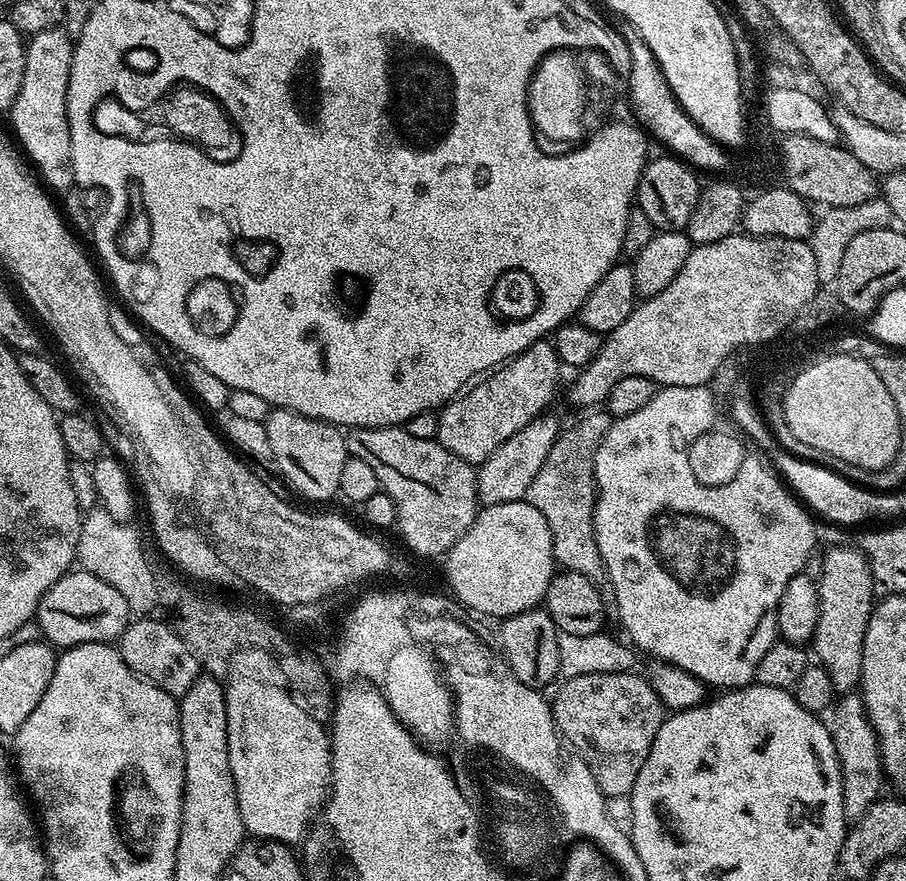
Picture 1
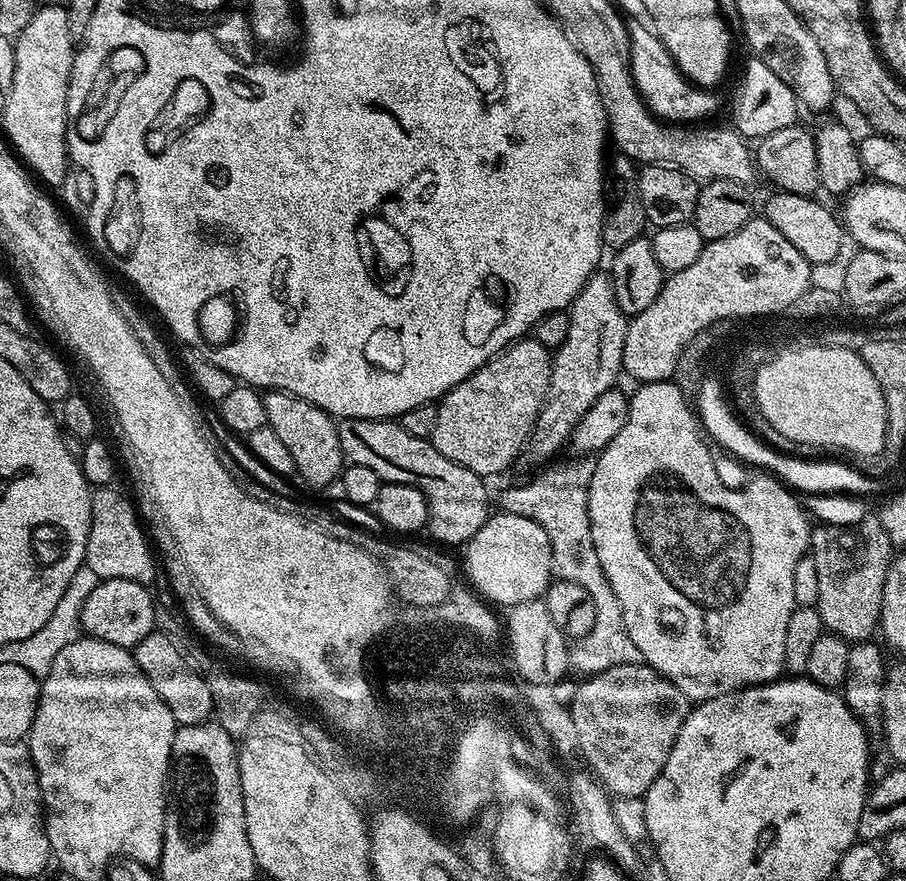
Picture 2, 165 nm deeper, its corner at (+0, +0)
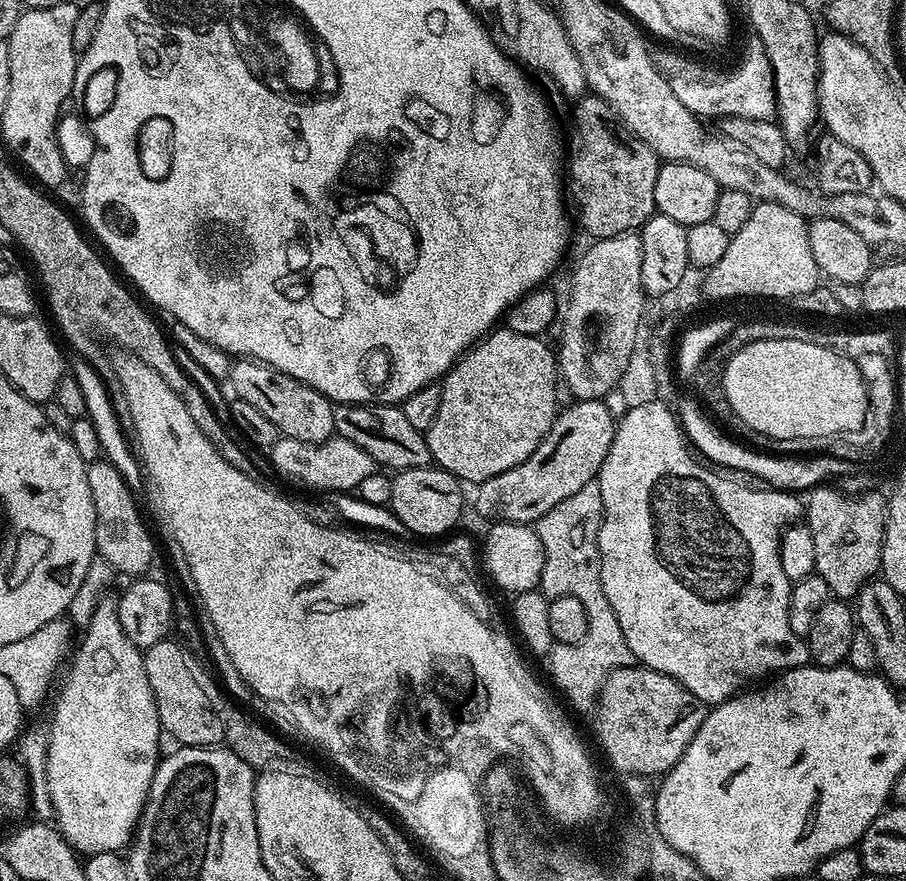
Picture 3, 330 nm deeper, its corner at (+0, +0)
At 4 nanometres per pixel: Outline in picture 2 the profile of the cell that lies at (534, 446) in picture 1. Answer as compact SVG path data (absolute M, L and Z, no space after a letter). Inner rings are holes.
M593 274L570 305L570 334L566 342L555 349L548 394L522 453L523 459L532 464L543 465L551 461L551 456L571 441L572 431L578 426L582 414L598 402L598 394L606 394L606 390L617 383L616 375L621 375L629 317L616 305L616 291L612 289L611 279L600 275Z

